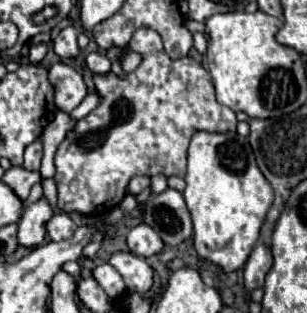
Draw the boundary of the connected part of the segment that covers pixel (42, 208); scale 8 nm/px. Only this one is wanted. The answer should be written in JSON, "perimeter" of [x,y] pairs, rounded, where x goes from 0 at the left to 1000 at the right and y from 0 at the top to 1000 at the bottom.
{"perimeter":[[[147,636],[101,649],[81,661],[68,706],[62,706],[62,738],[55,738],[55,770],[68,789],[121,789],[147,764],[147,719],[166,700],[173,668]]]}

